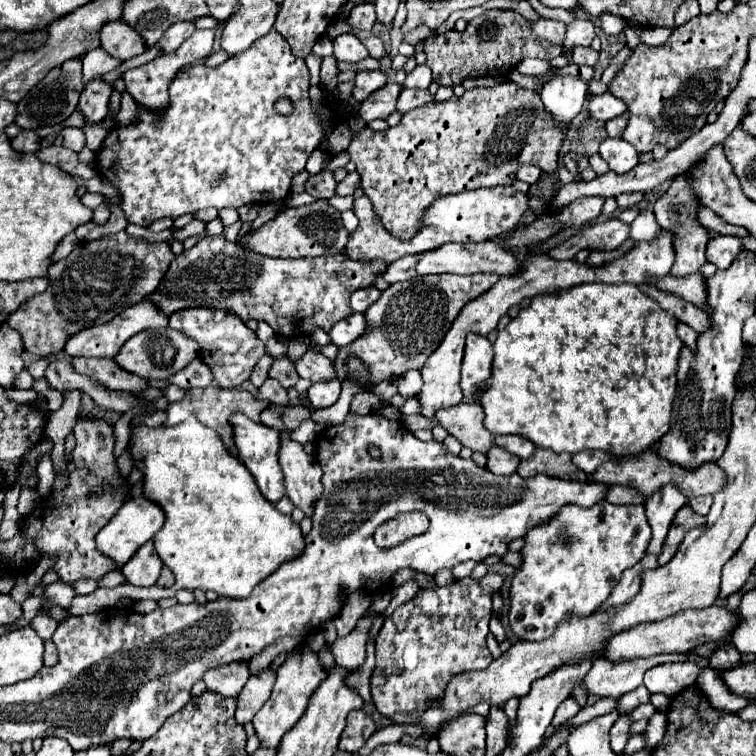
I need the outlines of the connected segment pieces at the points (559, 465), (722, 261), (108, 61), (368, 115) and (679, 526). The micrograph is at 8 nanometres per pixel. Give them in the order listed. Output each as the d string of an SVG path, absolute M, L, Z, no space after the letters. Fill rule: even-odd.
M538 449L532 459L526 459L518 467L518 475L528 479L538 473L546 473L550 477L578 477L582 479L582 473L572 465L572 457L568 453L554 453L548 449Z
M716 235L708 241L706 247L706 259L716 265L718 269L728 269L730 263L736 259L736 255L740 253L742 243L738 237L732 235Z
M92 49L88 55L84 55L84 85L90 83L90 79L96 79L112 69L116 69L122 61L112 59L104 49Z
M386 83L380 91L372 93L360 107L358 115L370 123L374 119L388 119L394 111L396 111L396 101L398 101L398 95L400 95L402 87L398 83Z
M688 505L682 507L682 509L676 513L674 523L672 523L672 527L670 527L670 533L668 533L668 537L666 537L666 543L664 543L664 547L662 547L662 553L660 553L660 557L658 557L658 563L660 563L660 565L666 565L666 563L676 555L678 545L682 543L684 535L686 535L692 527L696 527L696 521L698 521L698 515L696 515Z

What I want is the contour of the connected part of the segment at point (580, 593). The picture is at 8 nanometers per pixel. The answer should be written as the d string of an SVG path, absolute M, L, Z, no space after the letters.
M608 501L598 503L590 509L584 507L562 507L562 511L546 525L534 527L524 537L526 545L522 549L522 567L516 571L510 589L510 613L508 621L512 631L526 641L542 641L556 631L560 621L570 617L586 617L600 609L608 599L614 585L620 581L622 571L634 567L642 557L650 541L650 525L642 505L612 505Z

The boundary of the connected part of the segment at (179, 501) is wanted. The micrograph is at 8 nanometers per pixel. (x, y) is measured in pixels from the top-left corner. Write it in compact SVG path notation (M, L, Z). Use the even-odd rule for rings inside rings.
M194 415L174 427L130 427L128 451L132 463L140 461L144 465L142 495L158 503L166 515L164 527L152 541L164 565L176 575L176 583L165 590L129 583L114 589L96 589L90 595L74 597L66 609L68 615L86 615L114 607L122 597L159 601L174 597L178 589L204 589L216 591L220 597L244 599L276 567L298 557L304 549L304 537L292 517L280 513L262 497L250 471L226 451L218 433L194 419Z

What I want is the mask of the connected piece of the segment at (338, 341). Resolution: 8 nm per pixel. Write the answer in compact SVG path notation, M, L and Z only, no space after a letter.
M354 313L354 315L350 315L348 319L338 321L338 323L332 327L330 339L332 339L334 345L344 347L344 345L356 341L364 331L366 331L366 319L364 319L364 315L362 315L362 313Z

